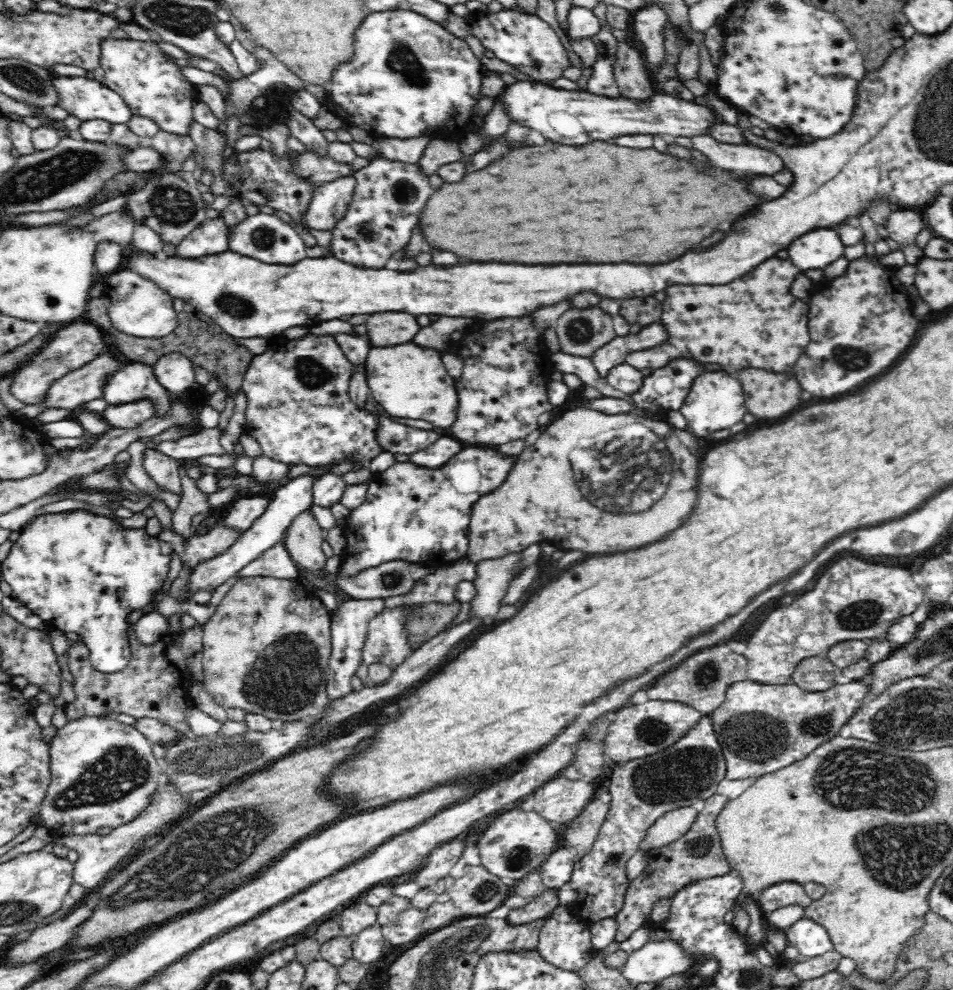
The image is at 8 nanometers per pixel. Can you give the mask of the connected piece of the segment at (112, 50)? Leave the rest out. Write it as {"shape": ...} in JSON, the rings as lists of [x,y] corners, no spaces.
{"shape":[[[107,39],[102,44],[100,64],[105,76],[102,83],[122,95],[122,99],[130,105],[135,115],[152,117],[162,130],[174,133],[188,133],[189,122],[192,120],[192,107],[198,102],[195,86],[182,76],[178,65],[167,58],[154,42],[141,42],[130,39]]]}

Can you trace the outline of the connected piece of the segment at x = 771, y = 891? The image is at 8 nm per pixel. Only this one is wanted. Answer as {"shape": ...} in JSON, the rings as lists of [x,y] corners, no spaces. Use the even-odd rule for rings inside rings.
{"shape":[[[795,882],[774,884],[774,886],[764,888],[762,892],[758,892],[758,895],[754,895],[753,898],[758,905],[759,911],[763,914],[774,912],[774,910],[784,906],[792,906],[792,904],[797,904],[805,909],[812,902],[803,885]]]}

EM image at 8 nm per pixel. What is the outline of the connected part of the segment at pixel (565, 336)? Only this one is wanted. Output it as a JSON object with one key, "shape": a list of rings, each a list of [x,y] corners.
{"shape":[[[588,306],[588,308],[569,308],[556,322],[551,325],[557,332],[560,350],[576,356],[591,357],[592,353],[598,350],[602,345],[610,342],[616,335],[614,333],[614,324],[610,314],[598,306]]]}

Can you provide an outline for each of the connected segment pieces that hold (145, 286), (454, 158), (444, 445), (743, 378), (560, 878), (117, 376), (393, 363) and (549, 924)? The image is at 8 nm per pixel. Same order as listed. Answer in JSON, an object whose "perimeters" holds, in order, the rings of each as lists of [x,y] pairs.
{"perimeters":[[[[121,270],[118,274],[104,276],[104,298],[113,330],[122,331],[135,337],[158,338],[170,334],[178,324],[174,310],[174,298],[150,278],[140,276],[134,270]]],[[[432,137],[417,167],[424,176],[430,178],[436,174],[439,166],[458,162],[463,155],[459,142]]],[[[440,436],[430,446],[410,455],[409,460],[418,465],[426,465],[430,468],[438,468],[446,464],[455,454],[463,449],[460,440],[454,436]]],[[[743,369],[742,371],[740,371],[740,374],[735,374],[734,377],[737,380],[740,380],[740,384],[742,384],[742,390],[744,390],[744,396],[746,396],[746,408],[748,408],[748,412],[750,412],[750,414],[754,414],[754,416],[758,416],[758,418],[778,418],[778,416],[782,416],[782,412],[790,412],[790,410],[794,410],[794,408],[796,408],[796,406],[800,404],[800,392],[802,392],[802,390],[798,388],[798,382],[794,380],[794,376],[778,376],[778,374],[772,374],[772,372],[744,372],[744,370],[748,369]]],[[[560,844],[538,869],[544,886],[556,890],[564,886],[571,879],[577,860],[578,856],[573,850],[567,848],[564,844]]],[[[125,362],[120,370],[106,378],[101,398],[114,406],[148,397],[156,403],[156,414],[161,415],[172,404],[167,400],[166,389],[156,381],[151,366]]],[[[412,342],[410,344],[398,344],[398,346],[386,346],[386,348],[372,348],[365,364],[367,384],[372,396],[382,405],[383,410],[392,416],[428,420],[428,422],[442,426],[442,428],[450,426],[455,416],[454,408],[457,403],[457,394],[455,394],[454,380],[449,377],[440,360],[440,354],[430,356],[430,348],[418,348]]],[[[558,905],[545,919],[539,930],[538,951],[550,964],[558,968],[580,970],[586,966],[594,954],[598,951],[594,948],[591,939],[590,927],[585,921],[581,921],[575,914],[568,912],[565,905]]]]}

